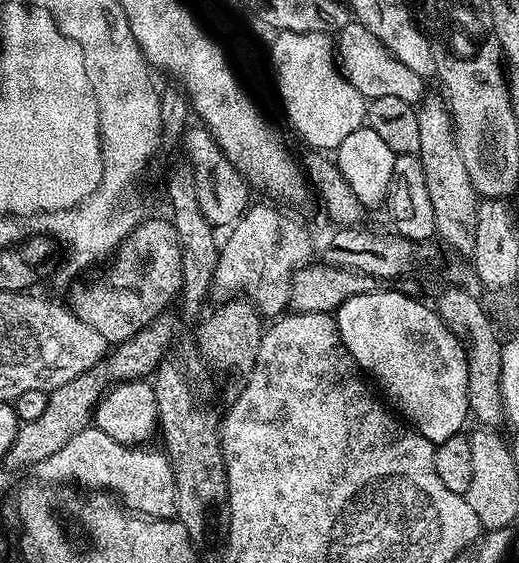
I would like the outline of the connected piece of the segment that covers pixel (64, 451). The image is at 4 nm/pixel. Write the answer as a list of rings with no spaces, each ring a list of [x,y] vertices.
[[[94,426],[73,434],[53,458],[41,465],[41,472],[42,479],[47,482],[74,482],[84,484],[79,486],[87,490],[108,490],[117,494],[132,512],[152,520],[169,520],[177,513],[175,471],[167,452],[154,452],[151,446],[122,444]]]

